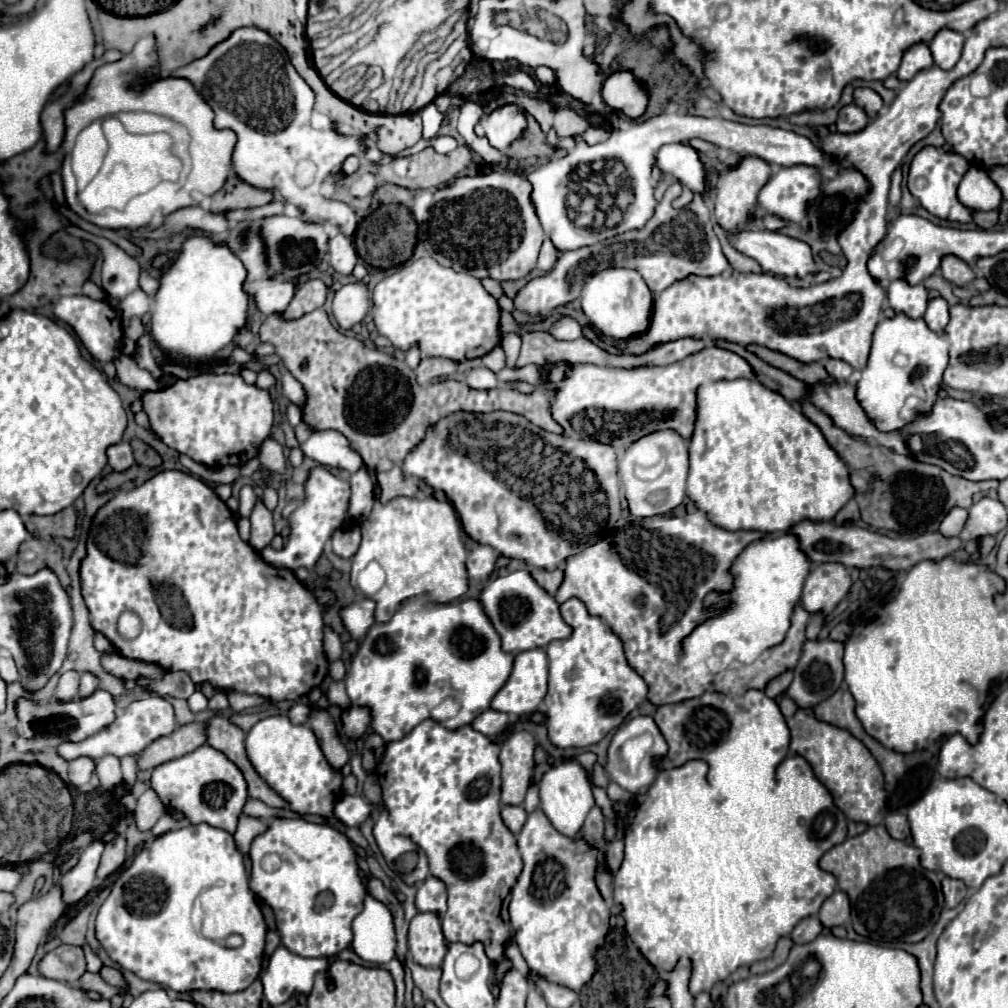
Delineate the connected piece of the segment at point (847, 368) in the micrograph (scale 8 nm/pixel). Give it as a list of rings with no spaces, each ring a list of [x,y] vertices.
[[[826,360],[824,362],[824,368],[826,368],[826,372],[834,378],[834,380],[838,380],[838,382],[842,382],[842,380],[848,380],[850,378],[850,374],[852,374],[852,366],[850,364],[846,364],[844,360]]]

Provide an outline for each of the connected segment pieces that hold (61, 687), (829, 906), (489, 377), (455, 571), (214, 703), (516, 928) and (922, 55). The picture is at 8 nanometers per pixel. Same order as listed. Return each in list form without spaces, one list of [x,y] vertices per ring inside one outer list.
[[[70,670],[70,672],[64,672],[60,676],[60,682],[58,682],[58,688],[56,688],[56,696],[60,700],[72,700],[76,694],[78,694],[78,684],[80,684],[80,674],[76,670]]]
[[[836,890],[830,898],[826,898],[818,916],[826,928],[842,926],[844,922],[848,922],[850,920],[850,900],[846,892]]]
[[[480,366],[480,368],[472,368],[470,372],[466,372],[466,384],[476,390],[488,390],[488,388],[498,386],[498,378],[486,366]]]
[[[398,496],[392,498],[386,504],[376,504],[368,520],[362,524],[362,544],[358,552],[352,558],[352,584],[356,584],[358,572],[370,562],[376,560],[384,572],[386,572],[386,582],[384,586],[372,596],[376,602],[376,622],[386,622],[394,612],[400,608],[400,604],[406,598],[418,596],[418,594],[434,594],[436,600],[452,602],[460,598],[468,590],[468,572],[466,572],[466,548],[462,542],[462,530],[460,522],[456,516],[456,510],[452,508],[450,502],[438,502],[436,498],[406,498]]]
[[[217,691],[209,700],[209,710],[213,712],[223,711],[229,708],[229,702],[225,693]]]
[[[542,810],[528,816],[518,836],[518,848],[524,868],[512,888],[510,922],[514,938],[530,970],[580,992],[596,972],[594,952],[604,944],[610,928],[610,908],[594,882],[596,850],[588,848],[584,840],[562,836]]]
[[[920,42],[920,44],[914,44],[902,58],[902,64],[896,72],[898,80],[900,82],[906,82],[910,80],[916,72],[924,70],[924,68],[932,68],[934,66],[934,58],[932,58],[932,52],[928,48],[928,44]]]

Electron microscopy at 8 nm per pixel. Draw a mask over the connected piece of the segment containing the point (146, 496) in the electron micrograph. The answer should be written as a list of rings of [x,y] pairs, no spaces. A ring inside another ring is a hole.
[[[164,470],[164,472],[152,476],[150,480],[146,480],[144,484],[140,484],[132,490],[118,490],[114,494],[114,498],[110,498],[96,512],[90,532],[92,532],[92,536],[98,536],[98,538],[88,538],[88,542],[86,542],[86,556],[80,564],[82,596],[84,596],[86,606],[90,610],[92,628],[96,632],[102,632],[106,638],[110,638],[110,642],[118,648],[118,652],[122,656],[132,658],[132,660],[158,664],[166,672],[172,672],[172,670],[188,672],[190,678],[196,684],[210,682],[218,690],[240,690],[240,692],[246,692],[246,694],[260,694],[260,696],[268,696],[276,702],[278,700],[298,700],[300,696],[304,696],[312,688],[320,686],[322,680],[326,678],[328,660],[326,660],[324,650],[322,650],[322,628],[324,628],[324,624],[322,624],[322,610],[320,610],[318,602],[306,590],[306,586],[296,580],[292,570],[288,570],[288,568],[278,570],[278,568],[266,564],[258,556],[258,552],[248,542],[244,542],[240,538],[234,514],[218,498],[214,488],[210,488],[200,478],[196,478],[192,474],[186,474],[182,470]],[[126,610],[136,612],[142,620],[142,632],[134,640],[124,640],[116,630],[116,620]]]

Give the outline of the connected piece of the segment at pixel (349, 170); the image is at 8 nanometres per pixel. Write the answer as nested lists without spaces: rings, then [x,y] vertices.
[[[350,156],[350,158],[346,158],[338,168],[336,168],[336,172],[342,172],[344,176],[350,176],[350,174],[354,174],[356,170],[359,169],[360,158],[358,156]]]

